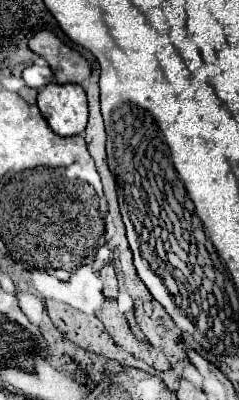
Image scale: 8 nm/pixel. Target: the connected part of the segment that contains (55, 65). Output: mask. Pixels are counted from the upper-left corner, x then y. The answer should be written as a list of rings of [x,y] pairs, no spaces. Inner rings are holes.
[[[41,30],[29,40],[29,48],[43,56],[59,84],[81,84],[89,78],[89,62],[73,48],[63,44],[51,30]]]

